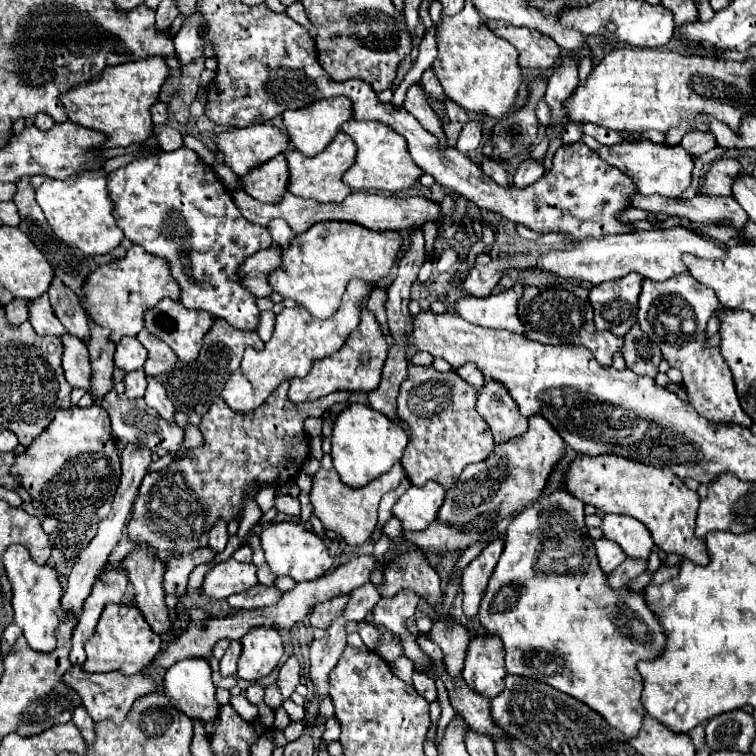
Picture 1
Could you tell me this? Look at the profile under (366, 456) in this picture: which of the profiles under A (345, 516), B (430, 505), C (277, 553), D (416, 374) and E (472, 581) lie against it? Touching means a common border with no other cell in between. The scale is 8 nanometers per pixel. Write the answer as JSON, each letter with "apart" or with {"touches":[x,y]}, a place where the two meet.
{"A":{"touches":[366,483]},"B":"apart","C":"apart","D":{"touches":[403,451]},"E":"apart"}

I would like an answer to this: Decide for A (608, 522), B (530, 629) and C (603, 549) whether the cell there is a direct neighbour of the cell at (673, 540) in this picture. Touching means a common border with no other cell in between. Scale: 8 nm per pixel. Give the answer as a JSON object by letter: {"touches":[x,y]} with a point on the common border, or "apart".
{"A":{"touches":[635,519]},"B":{"touches":[573,495]},"C":"apart"}

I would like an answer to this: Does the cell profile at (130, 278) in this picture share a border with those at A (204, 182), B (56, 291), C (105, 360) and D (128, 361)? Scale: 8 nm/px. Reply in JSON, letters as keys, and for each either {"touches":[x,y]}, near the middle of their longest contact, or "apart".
{"A":{"touches":[167,263]},"B":{"touches":[83,309]},"C":{"touches":[104,328]},"D":{"touches":[125,335]}}

